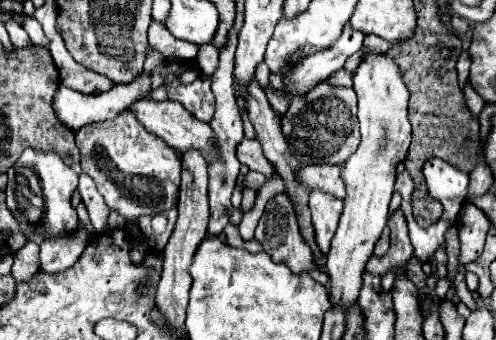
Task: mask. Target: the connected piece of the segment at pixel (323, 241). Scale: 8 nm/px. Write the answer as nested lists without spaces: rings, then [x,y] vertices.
[[[313,192],[309,198],[309,208],[313,216],[313,228],[315,228],[315,242],[323,256],[327,256],[331,238],[335,234],[335,228],[339,224],[339,216],[343,210],[343,200],[337,200],[333,196],[327,196],[325,192]]]

